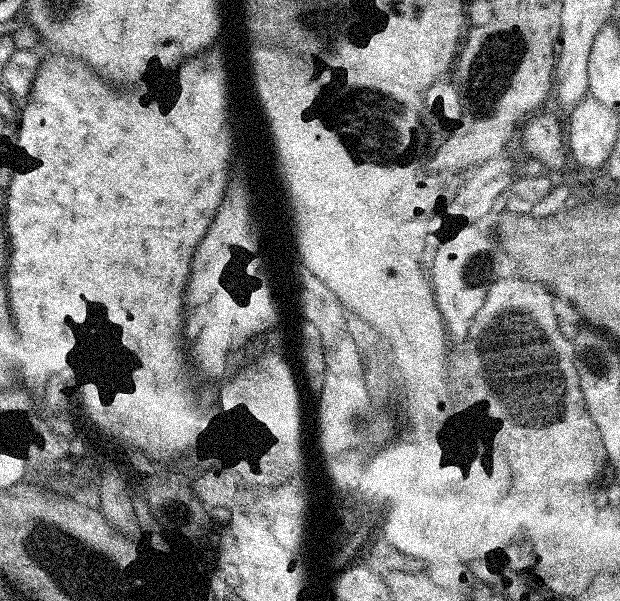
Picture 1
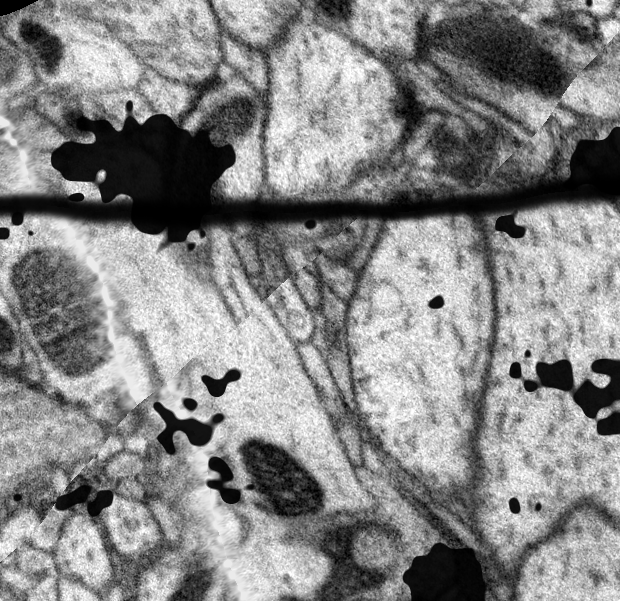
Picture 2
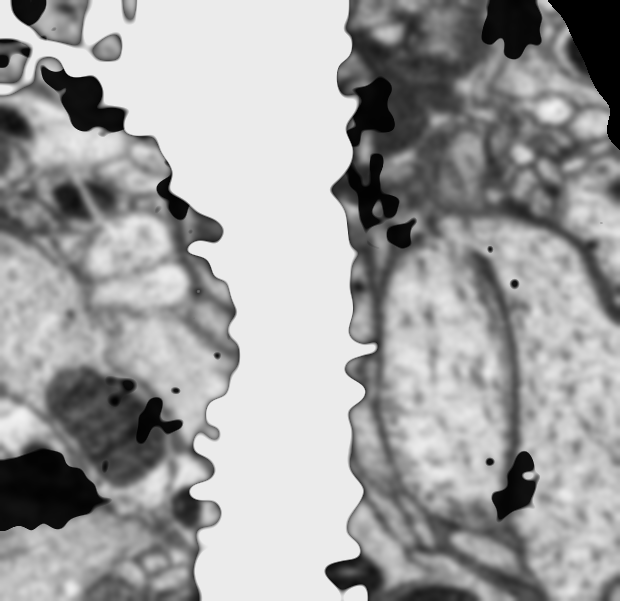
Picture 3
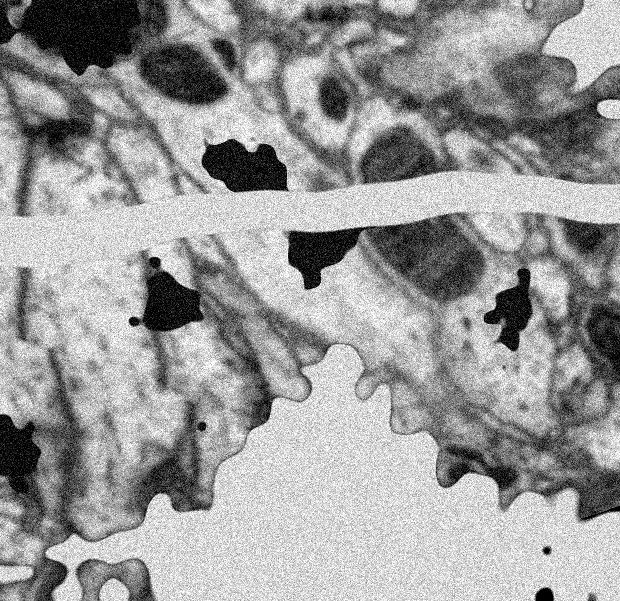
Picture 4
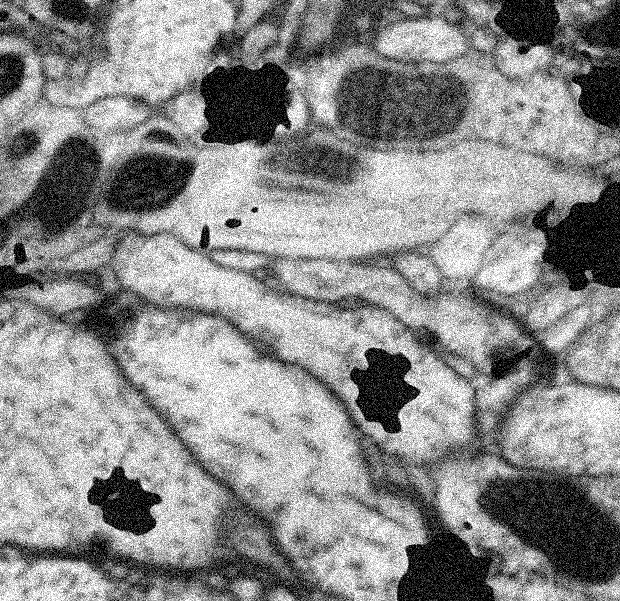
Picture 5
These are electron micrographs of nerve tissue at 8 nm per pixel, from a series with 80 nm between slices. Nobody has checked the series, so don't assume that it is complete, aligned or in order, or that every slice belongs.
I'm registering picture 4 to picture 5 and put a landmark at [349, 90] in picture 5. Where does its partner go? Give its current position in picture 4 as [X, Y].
[392, 143]

